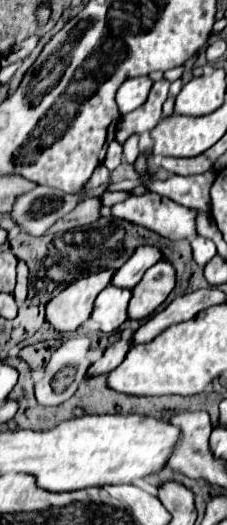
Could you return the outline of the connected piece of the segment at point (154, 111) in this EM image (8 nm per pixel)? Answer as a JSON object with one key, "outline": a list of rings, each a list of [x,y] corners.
{"outline":[[[167,79],[157,81],[145,105],[121,117],[117,131],[115,131],[115,141],[123,145],[131,135],[141,135],[145,131],[151,131],[161,121],[161,105],[167,99],[167,91],[169,91],[169,81]]]}

